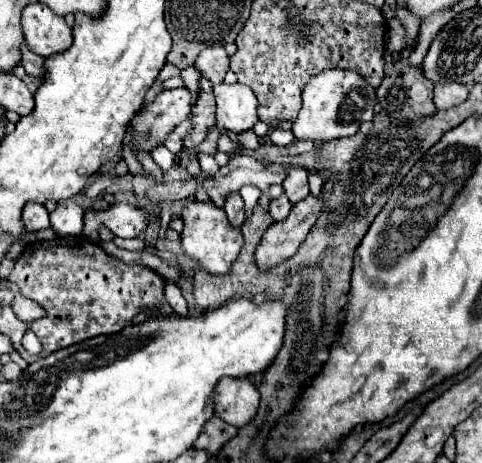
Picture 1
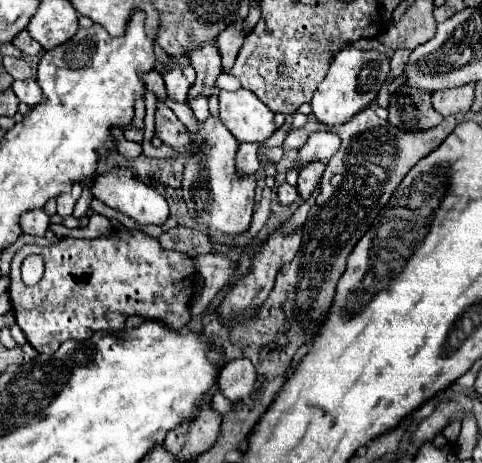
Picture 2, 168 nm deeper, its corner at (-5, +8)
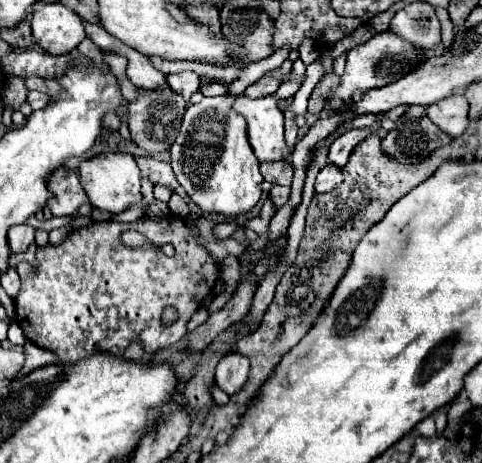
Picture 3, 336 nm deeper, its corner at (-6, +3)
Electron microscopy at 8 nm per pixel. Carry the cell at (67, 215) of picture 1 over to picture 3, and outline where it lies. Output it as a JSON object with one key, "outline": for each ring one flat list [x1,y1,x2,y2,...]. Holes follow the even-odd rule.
{"outline":[[61,165,59,169,55,169,55,173,47,177,47,187,53,193,51,201,47,201,47,207,57,217,73,215,83,203,87,203,87,195,83,193,77,171,69,165]]}

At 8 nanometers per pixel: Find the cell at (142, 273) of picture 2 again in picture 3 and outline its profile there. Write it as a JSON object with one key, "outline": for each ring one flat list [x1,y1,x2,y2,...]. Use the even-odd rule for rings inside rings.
{"outline":[[171,213,163,221,151,221,151,217,141,217,135,223,115,223,115,221,93,221,87,227,73,229,65,241,59,245,45,245,37,249,37,273,31,271,27,261,17,265,17,273,21,277,21,291,15,299,17,319,27,339,31,339,41,349,53,351,59,359,67,363,77,363,95,353,111,353,123,355,123,351,133,343,141,341,145,353,155,353,159,349,171,347,185,337,185,325,191,315,201,307,203,299,211,293,215,283,219,281,219,265,213,255,205,249,205,245,191,237,189,225],[123,231,139,231,145,235,149,245,145,247,127,247,121,241],[171,243,175,247,175,255,167,257,161,247],[167,305,177,307,179,321,163,327,161,313]]}

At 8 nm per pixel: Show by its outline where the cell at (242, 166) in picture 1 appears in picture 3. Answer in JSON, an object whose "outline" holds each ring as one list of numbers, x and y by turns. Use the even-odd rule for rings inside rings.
{"outline":[[377,117,377,121,371,125,371,127,363,127,363,129,351,129,351,131,345,131,339,139,335,139,329,147,329,161,343,167,351,155,351,151,369,135,375,135,379,133,381,129,381,117]]}

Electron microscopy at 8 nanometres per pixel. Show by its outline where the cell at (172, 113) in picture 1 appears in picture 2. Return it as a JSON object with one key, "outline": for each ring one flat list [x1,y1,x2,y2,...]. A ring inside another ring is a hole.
{"outline":[[170,70,164,74,164,84,166,84,166,92,170,94,172,102,186,102,188,90,190,90,190,82,184,78,182,70]]}

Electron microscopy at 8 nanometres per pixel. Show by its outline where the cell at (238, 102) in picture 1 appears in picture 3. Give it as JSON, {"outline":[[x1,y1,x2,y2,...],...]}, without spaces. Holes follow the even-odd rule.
{"outline":[[300,58,293,63,291,73,293,73,293,79,289,82,282,83,273,95,263,97,263,99,249,99,249,97,243,97,241,95,241,97,237,97,237,101,233,105,233,109,247,119,249,143,251,143,251,147,253,147,253,151,259,157,261,163,265,163,265,161,271,161,271,163,273,161,283,161,289,155,289,147,287,147,285,137,283,137,283,113,277,107,277,101,280,98,287,99,292,97,299,90,301,86,300,80,306,73,306,66]]}

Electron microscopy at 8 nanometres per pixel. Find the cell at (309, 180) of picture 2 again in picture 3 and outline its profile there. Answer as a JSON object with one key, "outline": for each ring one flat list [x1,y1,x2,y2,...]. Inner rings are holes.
{"outline":[[327,163,327,165,319,171,319,175,317,175,315,191,317,191,317,193,327,193,327,191,331,191,331,189,337,189,341,183,343,183,341,169,339,169,337,165]]}

